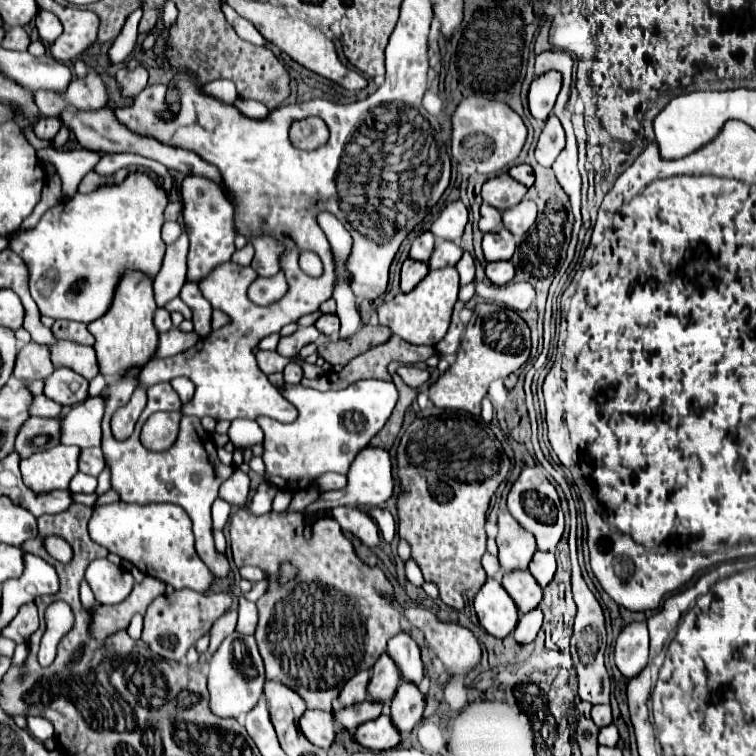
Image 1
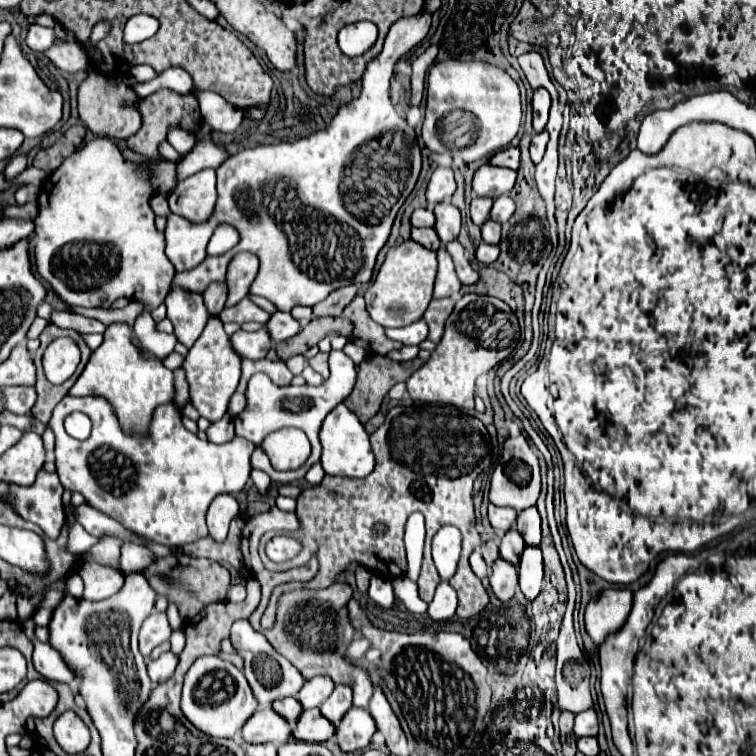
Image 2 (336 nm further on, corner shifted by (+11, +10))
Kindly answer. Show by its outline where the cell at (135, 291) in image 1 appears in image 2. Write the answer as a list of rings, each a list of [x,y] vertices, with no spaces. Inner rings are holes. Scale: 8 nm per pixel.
[[[112,323],[104,331],[102,345],[92,351],[88,365],[84,367],[82,375],[68,393],[76,397],[84,395],[106,397],[114,405],[116,415],[124,429],[144,433],[152,417],[152,411],[160,403],[172,401],[174,383],[170,369],[166,369],[156,355],[132,343],[132,327],[128,323]]]

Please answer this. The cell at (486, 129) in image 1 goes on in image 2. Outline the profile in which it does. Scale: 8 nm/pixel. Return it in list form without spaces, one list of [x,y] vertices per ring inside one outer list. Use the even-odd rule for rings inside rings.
[[[440,61],[428,71],[426,117],[422,139],[434,153],[450,153],[464,161],[478,161],[508,147],[520,129],[522,109],[516,81],[502,69],[482,61]]]

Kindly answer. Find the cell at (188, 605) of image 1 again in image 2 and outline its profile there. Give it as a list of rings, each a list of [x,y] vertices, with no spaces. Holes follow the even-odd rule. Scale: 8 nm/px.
[[[152,611],[144,619],[142,629],[140,629],[140,651],[142,651],[142,655],[148,657],[152,653],[152,649],[156,649],[160,643],[170,639],[170,633],[172,633],[172,629],[170,629],[166,613]]]

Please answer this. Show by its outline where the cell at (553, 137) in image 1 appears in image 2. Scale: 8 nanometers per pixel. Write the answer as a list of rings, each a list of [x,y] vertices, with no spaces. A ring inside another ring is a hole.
[[[544,129],[542,133],[536,133],[532,137],[532,143],[530,143],[530,157],[534,163],[538,163],[544,155],[544,149],[546,149],[546,143],[548,143],[548,131]]]

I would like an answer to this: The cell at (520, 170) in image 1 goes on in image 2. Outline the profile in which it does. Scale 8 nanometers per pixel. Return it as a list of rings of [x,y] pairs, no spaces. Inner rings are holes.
[[[508,147],[504,151],[498,151],[490,159],[490,163],[498,165],[498,167],[508,167],[508,169],[518,171],[518,167],[520,167],[520,151],[518,151],[518,147]]]

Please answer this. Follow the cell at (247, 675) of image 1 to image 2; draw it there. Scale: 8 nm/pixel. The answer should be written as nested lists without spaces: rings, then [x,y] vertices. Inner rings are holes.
[[[204,655],[200,657],[184,677],[184,691],[182,691],[182,713],[188,721],[210,737],[224,737],[232,739],[252,717],[258,703],[250,691],[250,685],[244,673],[222,661],[218,655]]]

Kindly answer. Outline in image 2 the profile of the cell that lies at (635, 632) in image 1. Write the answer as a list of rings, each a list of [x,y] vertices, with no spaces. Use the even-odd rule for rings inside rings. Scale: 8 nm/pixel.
[[[606,589],[596,595],[586,607],[586,631],[596,645],[602,645],[608,635],[622,629],[632,609],[630,589]]]

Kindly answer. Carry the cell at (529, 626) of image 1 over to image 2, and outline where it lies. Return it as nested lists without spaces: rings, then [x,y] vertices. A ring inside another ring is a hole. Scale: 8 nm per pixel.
[[[526,547],[520,557],[520,589],[528,601],[534,601],[542,589],[542,551],[538,547]]]

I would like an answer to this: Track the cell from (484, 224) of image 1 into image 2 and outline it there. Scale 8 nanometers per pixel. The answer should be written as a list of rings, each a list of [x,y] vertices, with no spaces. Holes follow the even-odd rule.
[[[474,197],[470,201],[470,217],[472,217],[474,225],[482,225],[490,217],[490,209],[492,209],[492,201],[490,199]]]

